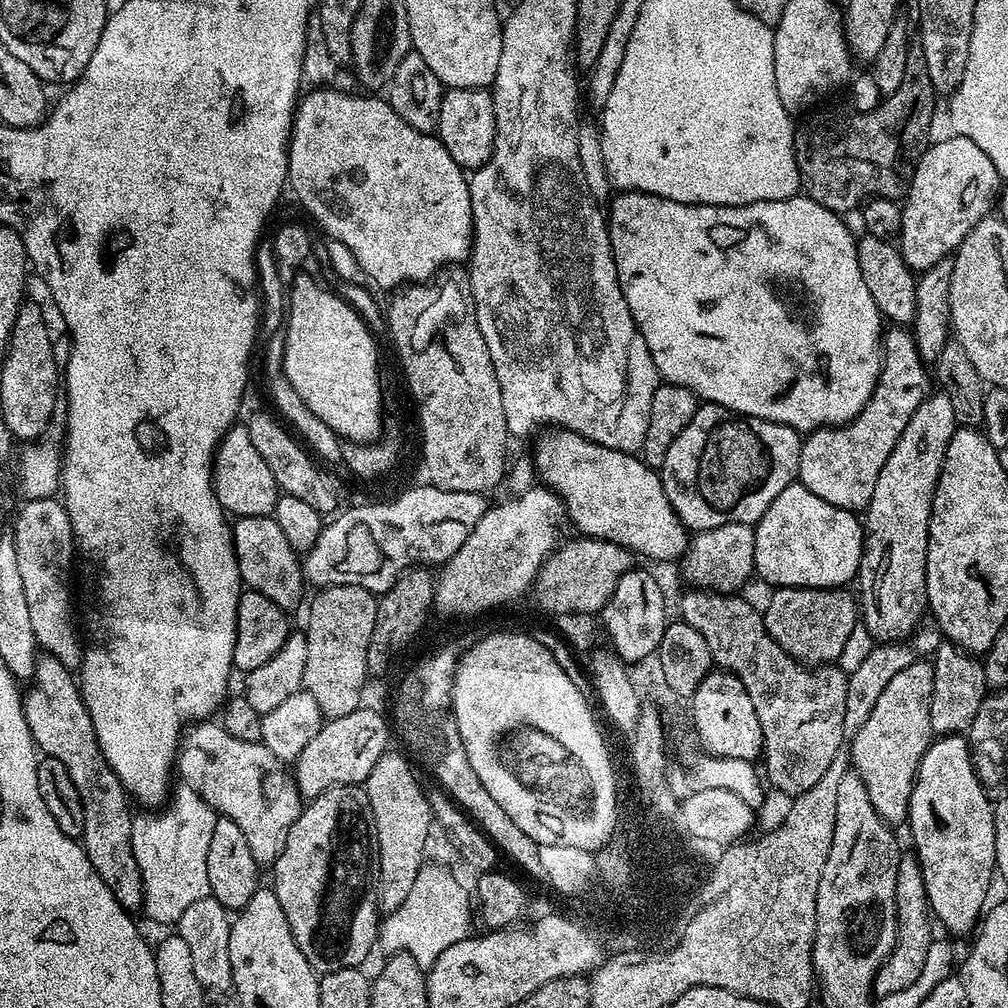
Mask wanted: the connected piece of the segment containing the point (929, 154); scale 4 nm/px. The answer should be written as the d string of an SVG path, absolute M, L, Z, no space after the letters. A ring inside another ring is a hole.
M948 134L945 140L940 140L937 144L929 143L916 161L916 169L900 210L902 222L898 233L898 247L909 268L919 274L937 264L939 260L951 257L966 238L966 234L970 234L970 230L974 230L974 226L991 213L988 212L991 208L993 211L1002 191L1000 184L1002 177L998 170L994 170L994 162L990 162L986 153L978 150L978 146L970 142L970 138Z

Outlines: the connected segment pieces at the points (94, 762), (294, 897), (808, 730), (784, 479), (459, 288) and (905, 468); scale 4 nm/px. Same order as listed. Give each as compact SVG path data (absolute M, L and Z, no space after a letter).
M40 654L36 657L36 665L32 671L32 679L23 693L24 717L30 726L32 741L44 756L53 756L66 766L70 779L74 781L74 790L78 790L78 798L82 798L82 818L84 819L84 835L82 843L84 853L90 858L90 866L98 870L102 882L118 898L123 908L136 910L144 902L144 883L138 870L138 862L134 862L132 849L132 818L133 809L128 809L129 793L125 792L124 784L114 774L114 770L104 760L102 750L98 746L98 738L94 730L94 722L80 697L80 686L73 669L60 661L56 654Z
M339 784L333 788L327 788L322 794L311 797L303 805L300 817L289 826L288 836L285 838L284 848L274 861L276 868L276 884L274 891L278 894L278 902L282 902L282 911L286 913L286 922L290 922L290 930L294 934L294 942L298 942L298 950L306 954L306 962L317 974L333 972L334 970L346 970L347 968L360 968L363 960L375 949L378 944L378 929L382 923L382 913L378 907L376 898L376 874L378 871L378 857L376 854L376 827L374 826L374 814L370 810L370 798L358 784Z
M711 590L688 591L692 592L686 593L680 600L679 619L694 626L694 630L706 638L706 646L710 646L713 661L723 671L735 674L742 686L746 686L746 694L750 694L750 702L754 702L754 714L758 714L758 726L762 726L762 768L767 783L785 792L788 798L795 798L810 790L810 786L814 786L814 782L826 774L826 766L830 766L834 754L838 754L846 744L846 673L839 666L809 666L789 656L782 646L778 646L778 642L774 642L774 638L770 638L763 615L757 609L755 612L751 602L743 600L743 595Z
M701 403L694 418L674 438L666 462L658 469L660 481L666 490L670 506L684 523L684 527L693 533L705 532L727 524L755 525L766 514L770 502L786 490L786 486L797 479L800 470L801 433L796 429L779 424L773 420L763 420L753 416L741 416L720 404Z
M449 266L440 269L430 282L416 282L404 286L395 293L392 305L386 308L386 328L392 331L392 340L396 343L396 352L400 355L400 364L404 367L404 376L408 379L408 388L416 399L416 412L420 415L420 432L424 435L424 464L428 467L427 483L442 490L455 492L478 492L488 494L496 483L506 476L506 465L509 463L508 440L510 433L506 426L506 410L502 410L502 390L498 386L498 374L494 374L494 362L490 362L490 350L486 350L486 338L482 338L482 330L476 321L476 307L472 301L472 283L468 277L468 268Z
M933 391L918 406L918 410L914 410L914 415L910 417L910 422L906 422L906 430L902 430L902 438L898 438L898 442L894 446L894 450L890 450L890 458L886 458L886 466L882 466L882 474L878 474L878 483L874 486L874 494L870 498L866 515L863 517L862 527L864 529L864 553L860 559L860 571L858 573L858 585L860 584L860 592L858 591L858 612L862 617L862 623L866 630L876 642L904 642L915 633L916 629L921 627L923 616L926 616L928 607L928 595L926 594L926 558L928 557L928 527L932 521L932 498L936 495L936 483L941 480L940 471L944 465L946 458L946 446L950 442L950 438L957 430L957 422L954 418L954 410L950 407L950 398L946 398L946 394L942 391Z

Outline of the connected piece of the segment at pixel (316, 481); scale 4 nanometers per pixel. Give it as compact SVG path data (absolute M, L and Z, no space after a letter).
M271 411L269 412L254 413L246 421L246 427L250 434L250 442L254 442L258 454L262 454L262 458L266 458L266 466L270 466L270 474L274 474L276 487L283 495L302 498L302 502L314 506L314 510L318 510L321 514L331 513L333 511L331 508L337 506L338 500L331 497L326 492L326 487L320 484L322 472L316 469L317 461L301 447L297 437Z

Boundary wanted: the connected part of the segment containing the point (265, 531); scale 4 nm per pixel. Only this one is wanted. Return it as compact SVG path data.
M241 516L231 525L230 531L241 581L251 591L266 594L266 598L270 598L270 602L274 602L278 607L292 610L292 607L304 596L306 581L301 557L290 546L290 542L286 542L282 530L278 527L278 522L272 516Z

